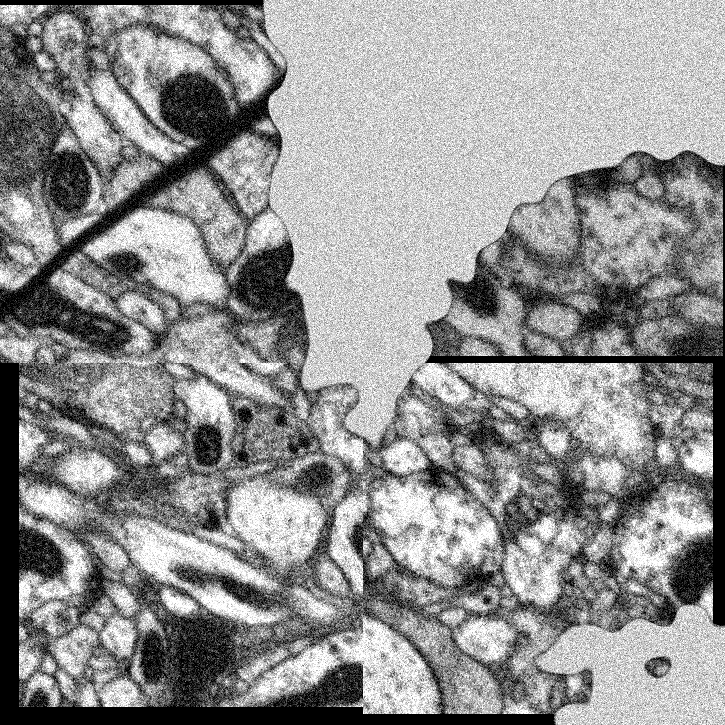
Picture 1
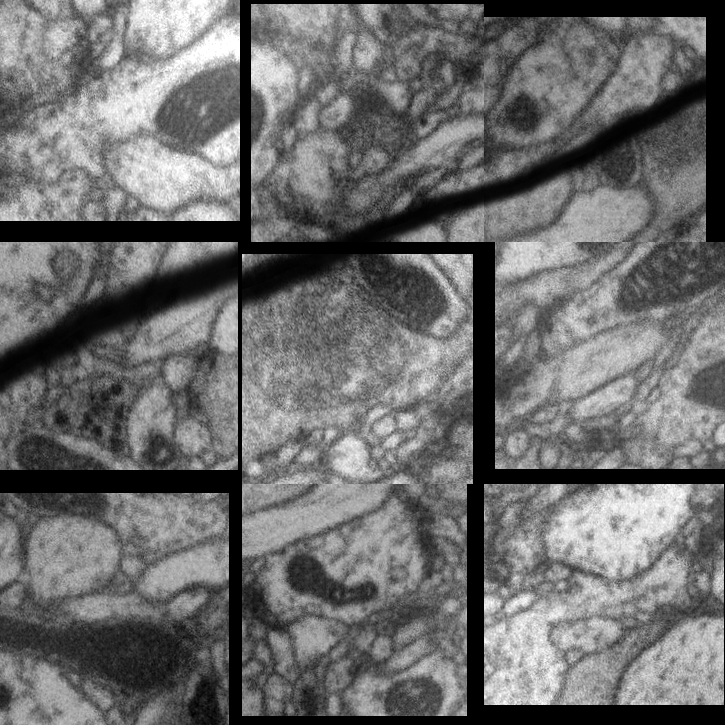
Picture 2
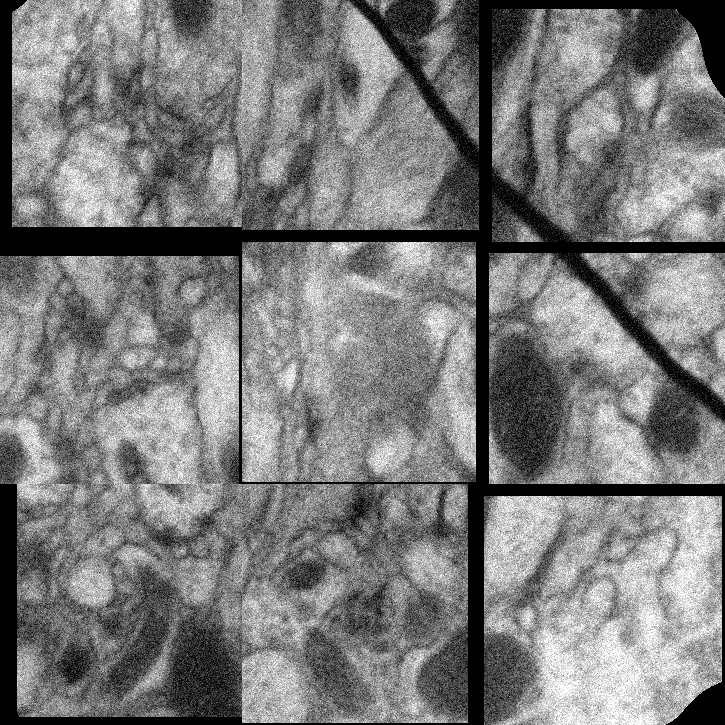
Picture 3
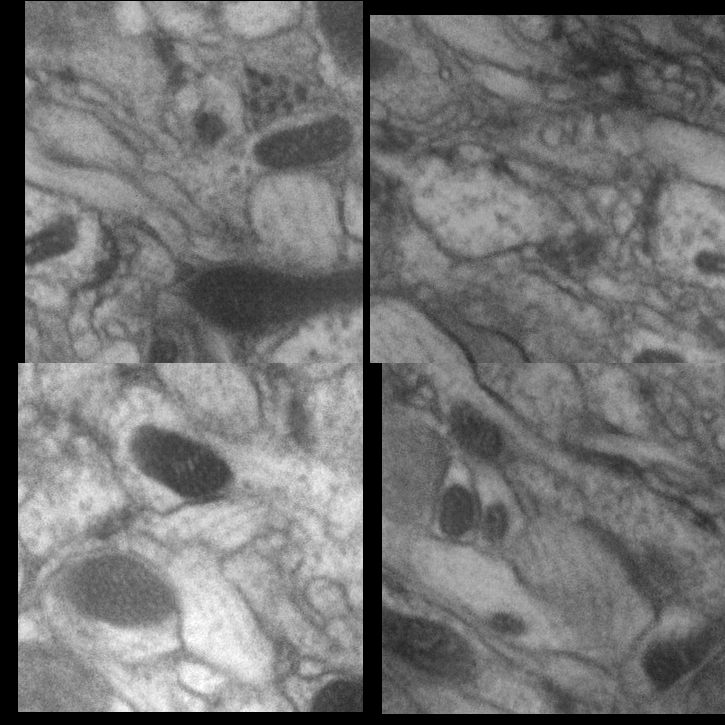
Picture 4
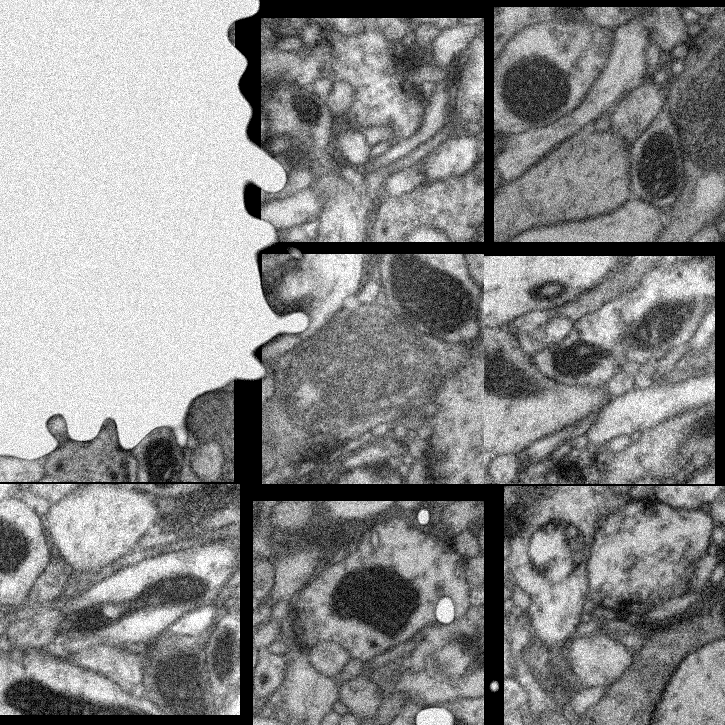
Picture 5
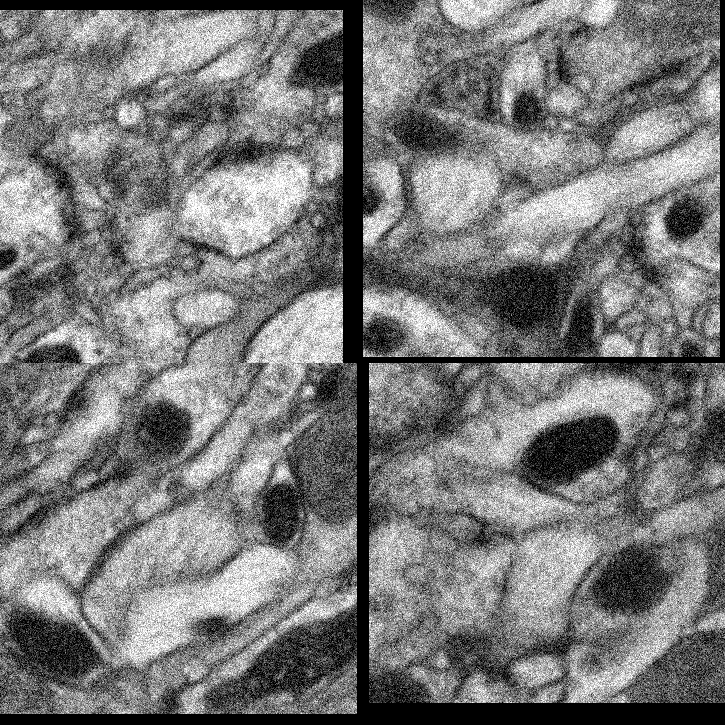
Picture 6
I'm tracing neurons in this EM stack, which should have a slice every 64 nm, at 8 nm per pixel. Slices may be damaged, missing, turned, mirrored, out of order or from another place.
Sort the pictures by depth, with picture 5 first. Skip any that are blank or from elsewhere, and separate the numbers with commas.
5, 1, 6, 2, 4, 3

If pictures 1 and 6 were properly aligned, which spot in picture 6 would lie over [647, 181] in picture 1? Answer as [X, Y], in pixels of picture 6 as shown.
[438, 536]

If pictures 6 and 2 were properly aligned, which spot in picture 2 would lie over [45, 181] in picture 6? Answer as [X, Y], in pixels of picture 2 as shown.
[407, 515]

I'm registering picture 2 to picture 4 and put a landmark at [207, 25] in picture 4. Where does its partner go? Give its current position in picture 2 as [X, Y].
[157, 334]

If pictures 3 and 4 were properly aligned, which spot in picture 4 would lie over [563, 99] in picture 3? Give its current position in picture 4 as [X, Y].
[572, 408]

